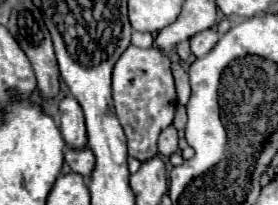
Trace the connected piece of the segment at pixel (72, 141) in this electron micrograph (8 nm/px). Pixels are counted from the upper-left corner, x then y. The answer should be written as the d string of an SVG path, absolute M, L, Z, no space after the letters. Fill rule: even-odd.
M66 96L60 102L60 130L68 146L72 148L84 148L86 146L86 126L84 126L84 114L80 104Z

